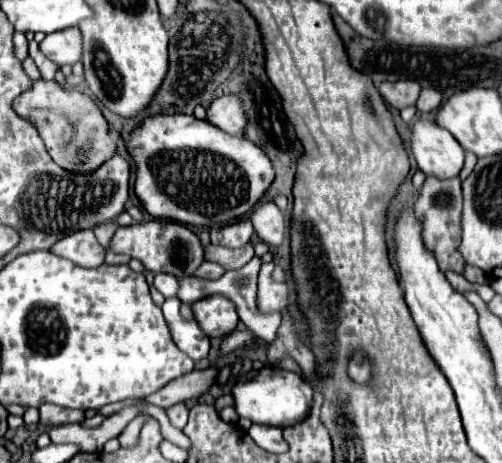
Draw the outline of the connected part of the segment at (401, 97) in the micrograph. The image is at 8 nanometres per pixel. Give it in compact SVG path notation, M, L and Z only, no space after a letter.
M384 81L380 85L380 93L384 101L394 109L404 109L408 105L414 105L420 93L420 85L416 81Z

